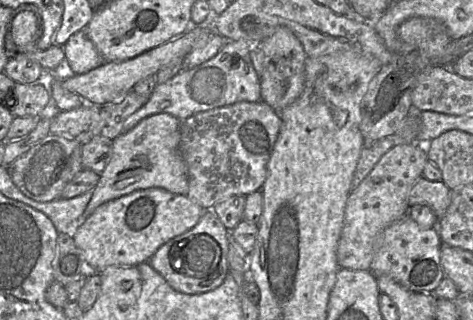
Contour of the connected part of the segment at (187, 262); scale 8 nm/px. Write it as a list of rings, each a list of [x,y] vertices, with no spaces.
[[[205,210],[199,222],[187,232],[162,245],[149,260],[150,265],[176,291],[201,294],[220,287],[230,267],[228,263],[230,231],[213,210]]]

